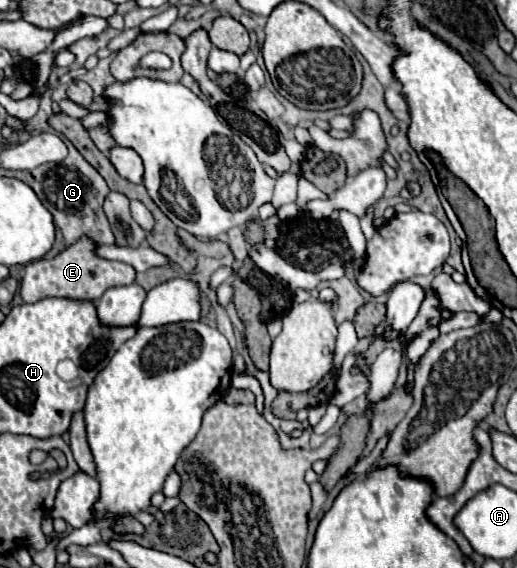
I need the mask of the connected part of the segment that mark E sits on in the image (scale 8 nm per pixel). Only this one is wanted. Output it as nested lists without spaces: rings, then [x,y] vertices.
[[[79,240],[71,248],[65,248],[51,260],[39,260],[25,268],[25,276],[19,286],[19,294],[23,302],[39,302],[49,296],[57,298],[73,298],[73,300],[97,300],[111,286],[131,284],[135,280],[135,270],[123,262],[99,260],[93,252],[95,244],[91,240]]]

